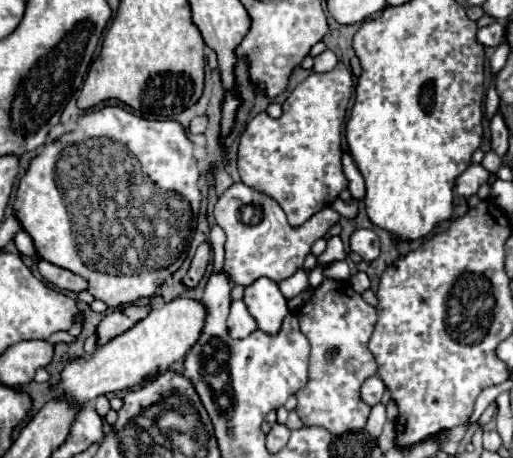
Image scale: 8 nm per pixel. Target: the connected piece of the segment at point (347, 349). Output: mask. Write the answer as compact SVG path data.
M325 279L325 283L321 283L315 289L313 299L297 311L301 333L311 343L311 357L309 357L309 383L301 391L295 393L295 397L297 397L297 409L295 411L299 413L299 417L305 425L325 427L333 435L343 435L347 431L359 431L365 427L371 407L365 401L361 401L359 389L367 377L377 373L375 357L367 349L367 341L369 341L373 327L375 327L375 321L377 321L375 307L365 303L359 293L357 295L341 295L343 289L345 289L345 285L341 281Z

